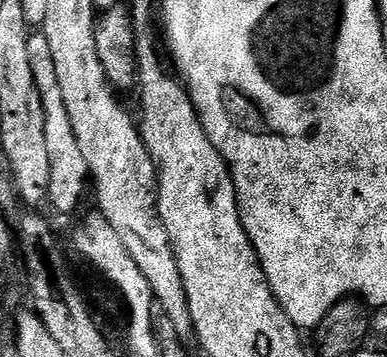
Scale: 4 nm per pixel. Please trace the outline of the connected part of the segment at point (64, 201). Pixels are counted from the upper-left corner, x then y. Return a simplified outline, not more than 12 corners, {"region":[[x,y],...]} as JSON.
{"region":[[30,35],[30,70],[46,110],[48,200],[72,212],[89,191],[50,42]]}

